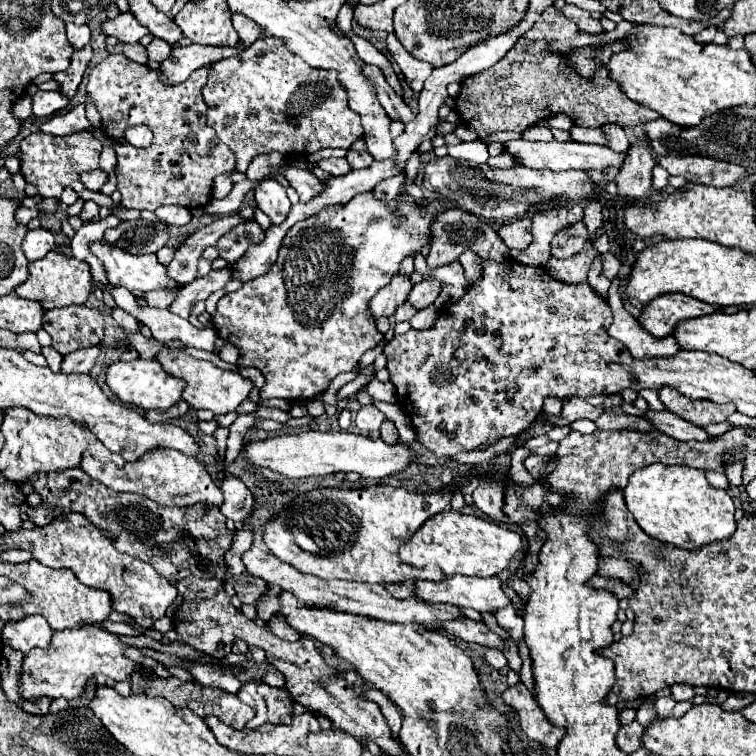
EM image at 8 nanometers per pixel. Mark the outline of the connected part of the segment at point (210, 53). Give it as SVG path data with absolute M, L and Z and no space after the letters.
M192 44L192 46L174 46L172 54L160 62L160 82L174 86L182 84L194 70L212 64L222 58L238 56L242 52L242 46L234 48L212 48L212 46L202 46L202 44Z

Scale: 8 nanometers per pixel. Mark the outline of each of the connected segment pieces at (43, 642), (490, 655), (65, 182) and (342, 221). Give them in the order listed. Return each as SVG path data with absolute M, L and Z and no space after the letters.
M40 614L10 620L2 628L2 642L10 648L22 650L24 654L32 648L46 648L50 636L52 628L48 628L48 622Z
M487 649L484 655L484 659L490 666L496 668L497 670L502 669L508 665L508 661L503 652L498 649Z
M34 132L26 136L20 144L24 160L22 160L22 174L26 182L34 184L40 190L40 196L50 196L50 198L60 198L64 188L72 188L78 192L82 200L94 200L96 204L109 209L115 206L110 196L104 196L100 192L90 192L82 182L80 174L90 172L98 168L98 158L102 152L102 144L94 138L92 132L76 132L68 136L52 136L52 134L42 134Z
M372 192L356 196L348 204L340 204L340 208L324 208L320 216L294 224L286 232L278 260L264 276L220 298L212 316L214 328L222 340L240 350L240 368L254 366L264 374L266 382L260 388L262 400L284 398L292 404L304 404L326 392L328 384L340 372L358 372L360 356L376 348L384 338L374 326L368 302L392 280L406 256L414 256L414 252L428 246L430 224L438 212L444 212L444 204L436 200L420 202L412 196L398 196L394 204L386 204L376 200Z

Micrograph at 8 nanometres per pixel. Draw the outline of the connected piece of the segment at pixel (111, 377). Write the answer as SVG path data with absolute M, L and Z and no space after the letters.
M132 360L132 362L114 362L106 370L106 384L112 390L114 396L120 398L124 404L132 404L144 410L168 410L180 400L180 394L184 392L184 380L168 376L158 360Z

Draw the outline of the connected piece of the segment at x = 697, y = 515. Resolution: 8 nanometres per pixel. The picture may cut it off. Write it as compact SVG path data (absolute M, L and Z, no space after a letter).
M650 464L636 470L622 490L624 502L638 526L656 540L696 550L716 540L726 540L736 530L734 502L726 490L708 484L702 470L690 466Z

